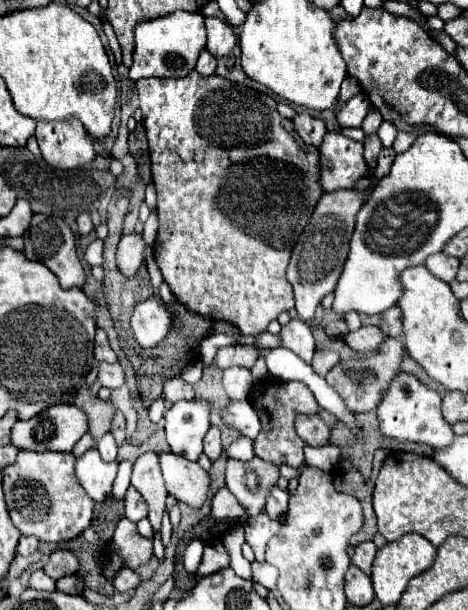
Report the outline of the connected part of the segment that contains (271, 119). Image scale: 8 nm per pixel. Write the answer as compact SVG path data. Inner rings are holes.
M194 70L182 78L148 77L148 79L138 79L136 89L138 89L138 97L140 97L140 109L144 113L144 127L146 127L148 147L150 147L152 181L154 181L154 187L158 193L160 229L158 229L158 237L156 237L156 245L154 245L154 257L158 261L162 275L164 275L164 281L170 285L174 297L190 311L194 311L210 321L232 321L234 325L240 325L240 331L244 335L264 333L272 319L276 319L282 311L294 309L292 287L288 285L284 273L288 269L292 247L294 247L296 239L300 237L302 229L306 227L306 223L312 215L312 209L316 207L316 201L324 193L324 189L320 189L320 177L318 177L318 149L316 147L308 149L298 139L296 131L292 131L294 129L292 121L284 119L276 111L276 103L270 95L264 95L264 93L254 91L244 85L240 89L238 83L228 81L220 75L200 77Z

